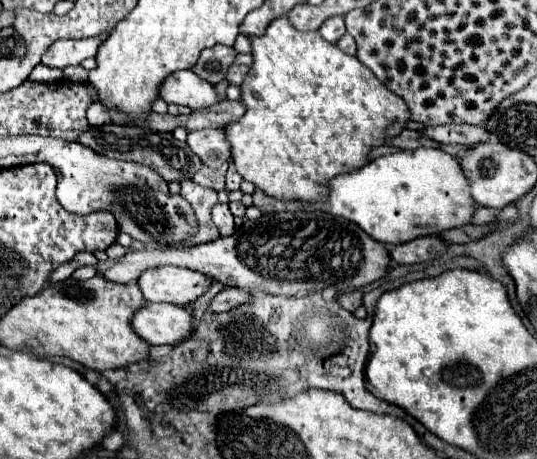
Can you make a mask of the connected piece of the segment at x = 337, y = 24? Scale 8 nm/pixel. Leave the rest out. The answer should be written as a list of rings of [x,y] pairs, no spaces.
[[[330,17],[322,23],[320,27],[320,35],[330,41],[330,43],[336,43],[342,35],[346,33],[346,27],[344,27],[344,17]]]

